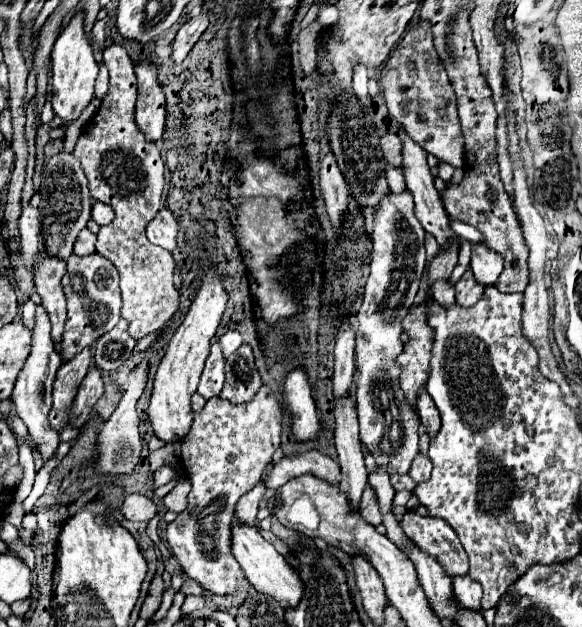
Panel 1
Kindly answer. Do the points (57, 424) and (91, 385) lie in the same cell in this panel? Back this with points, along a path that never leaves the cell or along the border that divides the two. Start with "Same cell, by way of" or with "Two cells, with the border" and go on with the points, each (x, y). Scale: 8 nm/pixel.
Two cells, with the border (69, 424), (70, 408), (78, 393), (78, 388), (93, 365)

